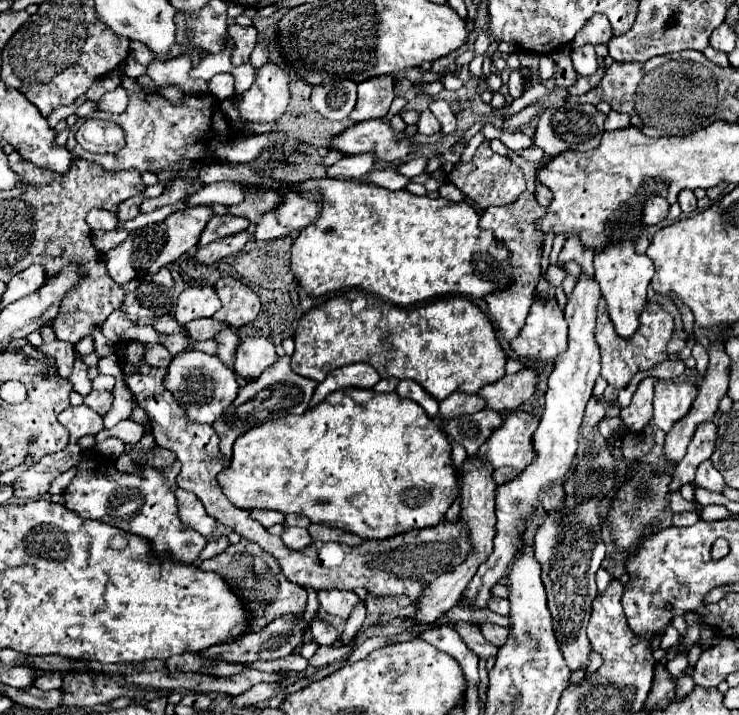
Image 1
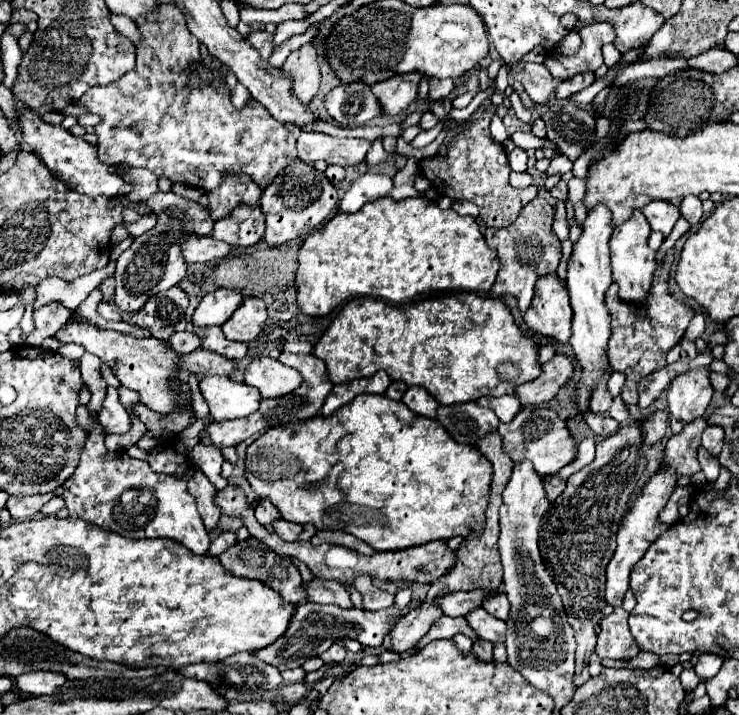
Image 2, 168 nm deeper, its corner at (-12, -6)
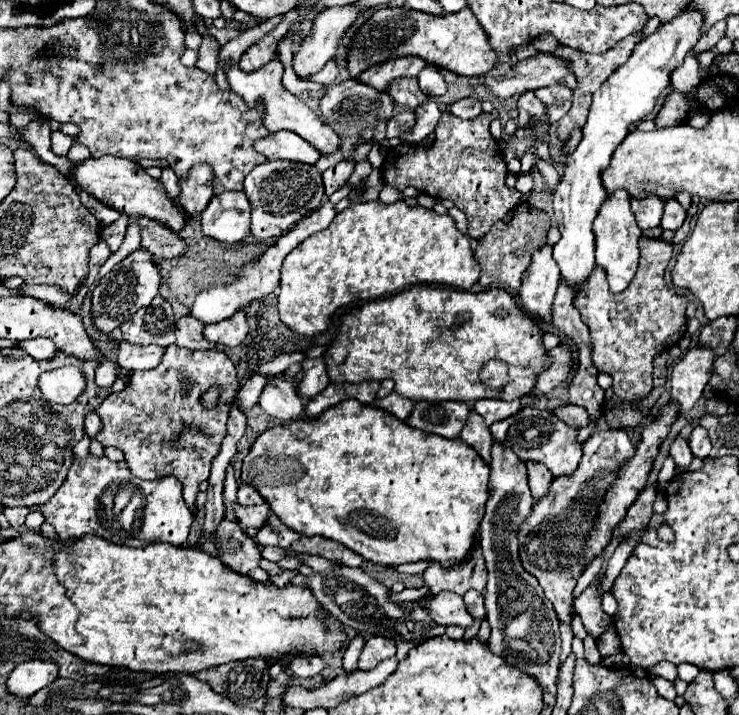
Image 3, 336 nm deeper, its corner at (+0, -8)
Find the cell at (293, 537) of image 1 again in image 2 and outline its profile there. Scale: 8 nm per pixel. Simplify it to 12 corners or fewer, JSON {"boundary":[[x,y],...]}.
{"boundary":[[280,519],[274,531],[280,539],[300,541],[302,525]]}

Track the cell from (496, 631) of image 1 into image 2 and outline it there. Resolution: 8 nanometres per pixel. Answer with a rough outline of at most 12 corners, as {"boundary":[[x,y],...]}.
{"boundary":[[484,609],[466,619],[480,639],[504,643],[506,621]]}

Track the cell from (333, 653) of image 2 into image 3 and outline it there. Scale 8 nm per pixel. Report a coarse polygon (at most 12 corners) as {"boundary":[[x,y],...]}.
{"boundary":[[294,657],[296,677],[314,677],[324,669],[322,657]]}

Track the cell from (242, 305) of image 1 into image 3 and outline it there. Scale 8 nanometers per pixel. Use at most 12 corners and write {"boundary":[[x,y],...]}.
{"boundary":[[242,311],[206,325],[204,337],[238,347],[248,335]]}

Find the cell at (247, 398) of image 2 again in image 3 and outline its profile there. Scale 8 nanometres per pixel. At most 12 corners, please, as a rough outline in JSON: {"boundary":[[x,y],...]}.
{"boundary":[[286,371],[280,375],[252,375],[238,391],[242,411],[258,403],[262,389],[272,379],[294,381]]}

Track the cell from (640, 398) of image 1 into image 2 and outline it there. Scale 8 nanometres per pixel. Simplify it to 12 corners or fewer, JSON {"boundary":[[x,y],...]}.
{"boundary":[[642,423],[596,445],[540,527],[590,679],[606,565],[646,467]]}

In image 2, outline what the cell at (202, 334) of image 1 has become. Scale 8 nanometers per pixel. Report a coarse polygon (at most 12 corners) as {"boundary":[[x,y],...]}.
{"boundary":[[192,329],[174,333],[168,343],[176,353],[192,353],[202,339]]}

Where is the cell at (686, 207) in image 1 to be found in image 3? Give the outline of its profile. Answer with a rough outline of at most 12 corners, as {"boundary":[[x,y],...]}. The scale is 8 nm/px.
{"boundary":[[668,199],[662,215],[662,229],[678,229],[686,209]]}

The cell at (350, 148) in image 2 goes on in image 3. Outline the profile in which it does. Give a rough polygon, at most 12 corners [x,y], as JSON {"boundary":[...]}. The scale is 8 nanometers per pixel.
{"boundary":[[288,131],[254,141],[268,161],[318,161],[316,149]]}

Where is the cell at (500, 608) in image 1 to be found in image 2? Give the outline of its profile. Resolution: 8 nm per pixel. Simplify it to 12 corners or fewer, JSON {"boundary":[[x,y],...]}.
{"boundary":[[504,593],[482,605],[490,615],[508,619],[510,603]]}

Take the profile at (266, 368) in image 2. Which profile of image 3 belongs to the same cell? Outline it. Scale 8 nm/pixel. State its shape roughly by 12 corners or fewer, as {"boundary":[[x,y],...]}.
{"boundary":[[276,379],[260,407],[280,423],[302,419],[294,383]]}

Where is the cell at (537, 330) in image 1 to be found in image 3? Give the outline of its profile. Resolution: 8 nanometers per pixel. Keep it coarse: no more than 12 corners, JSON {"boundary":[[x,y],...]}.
{"boundary":[[552,245],[532,255],[518,291],[528,313],[550,323],[560,271]]}

